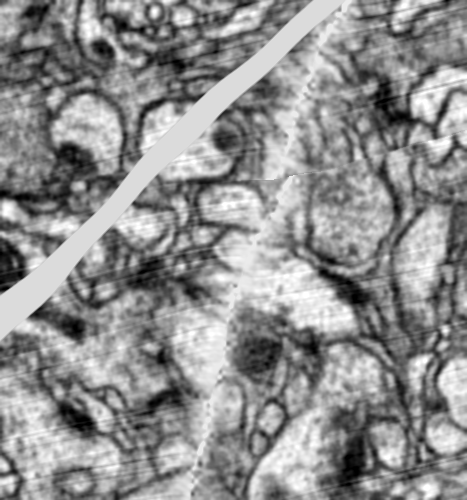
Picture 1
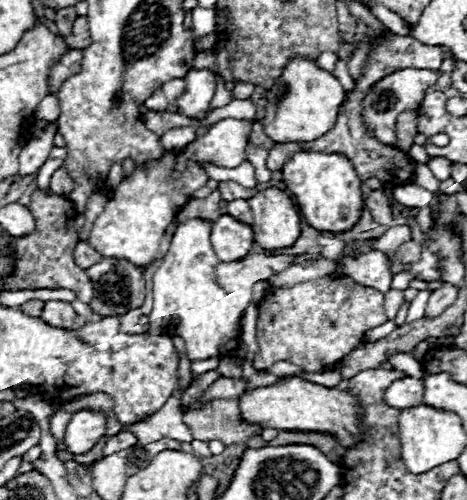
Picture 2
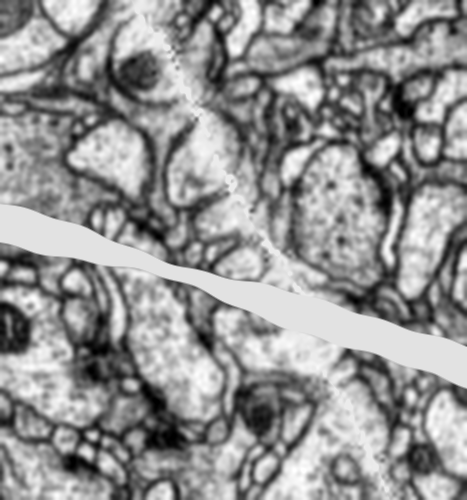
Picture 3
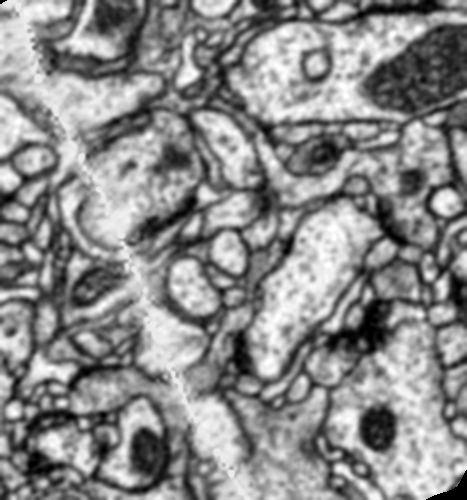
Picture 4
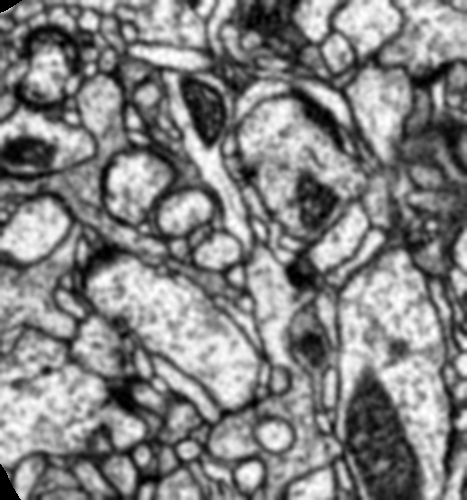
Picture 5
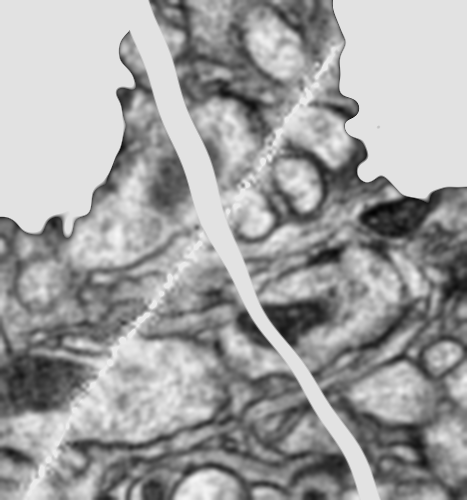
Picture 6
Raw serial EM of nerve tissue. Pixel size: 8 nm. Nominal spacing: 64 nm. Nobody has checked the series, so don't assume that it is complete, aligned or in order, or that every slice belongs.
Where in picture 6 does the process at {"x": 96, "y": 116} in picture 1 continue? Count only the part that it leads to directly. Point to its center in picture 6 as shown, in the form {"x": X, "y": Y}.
{"x": 278, "y": 52}

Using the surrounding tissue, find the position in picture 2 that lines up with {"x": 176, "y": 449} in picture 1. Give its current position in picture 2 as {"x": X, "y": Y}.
{"x": 26, "y": 223}

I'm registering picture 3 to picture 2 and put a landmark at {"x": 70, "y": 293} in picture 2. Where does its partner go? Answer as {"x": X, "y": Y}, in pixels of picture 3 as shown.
{"x": 248, "y": 453}

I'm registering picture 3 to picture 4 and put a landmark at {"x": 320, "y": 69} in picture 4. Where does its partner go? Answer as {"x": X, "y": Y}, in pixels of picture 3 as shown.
{"x": 337, "y": 470}

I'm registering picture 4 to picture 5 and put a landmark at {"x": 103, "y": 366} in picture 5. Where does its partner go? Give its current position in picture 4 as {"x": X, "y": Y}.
{"x": 355, "y": 358}

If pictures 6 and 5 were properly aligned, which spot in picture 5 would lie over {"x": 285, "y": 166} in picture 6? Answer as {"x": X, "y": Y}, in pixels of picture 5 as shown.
{"x": 167, "y": 228}

